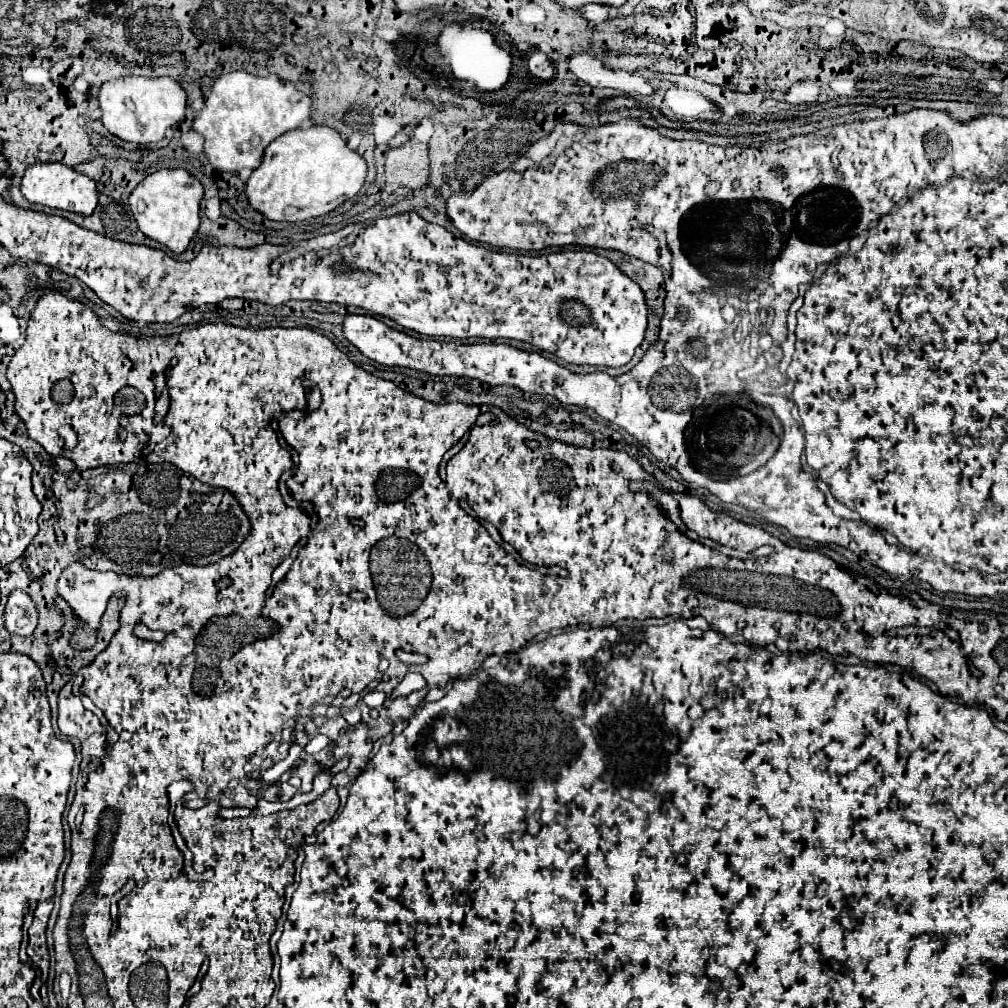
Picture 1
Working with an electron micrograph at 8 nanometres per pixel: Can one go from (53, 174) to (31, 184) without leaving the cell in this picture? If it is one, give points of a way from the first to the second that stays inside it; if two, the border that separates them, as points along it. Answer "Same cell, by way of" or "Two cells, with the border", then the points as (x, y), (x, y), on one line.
Same cell, by way of (34, 177)

